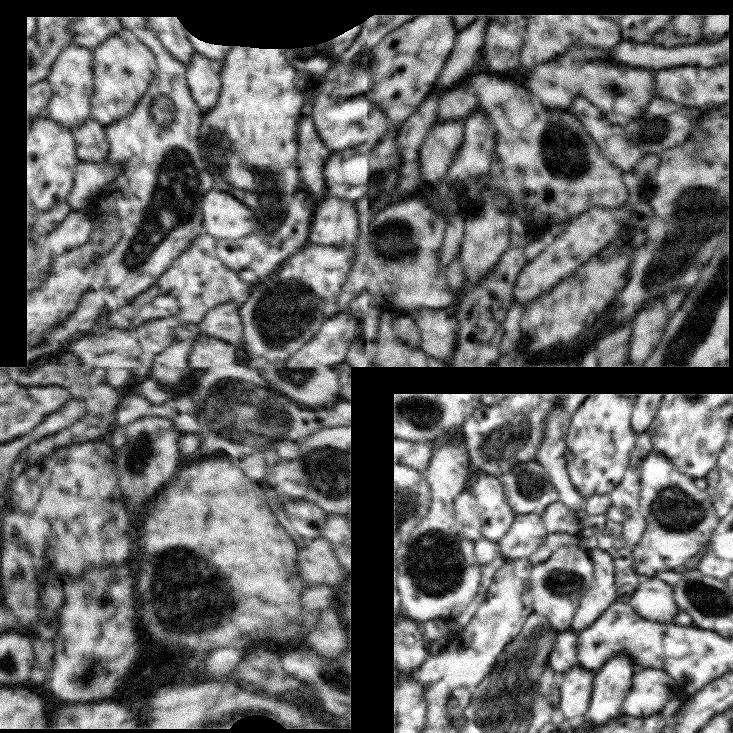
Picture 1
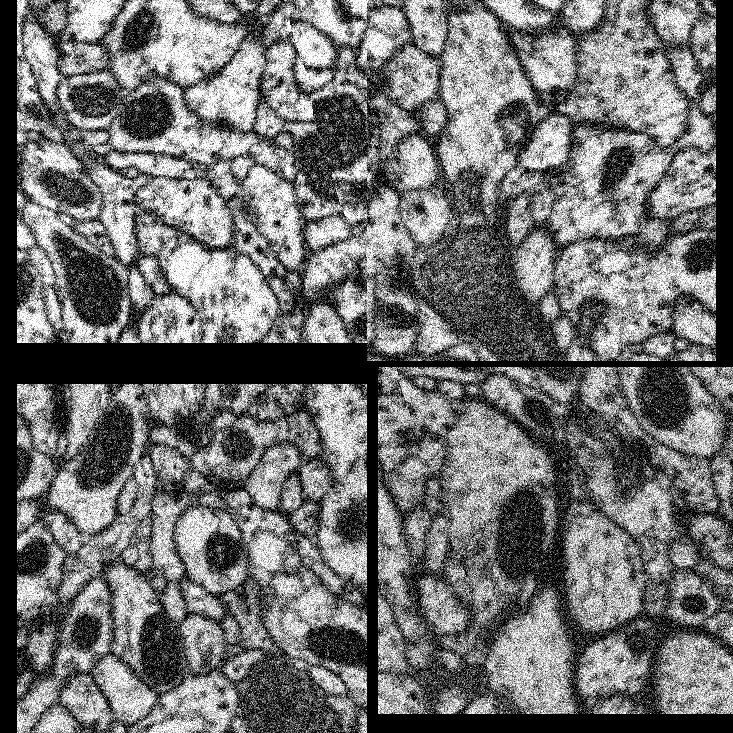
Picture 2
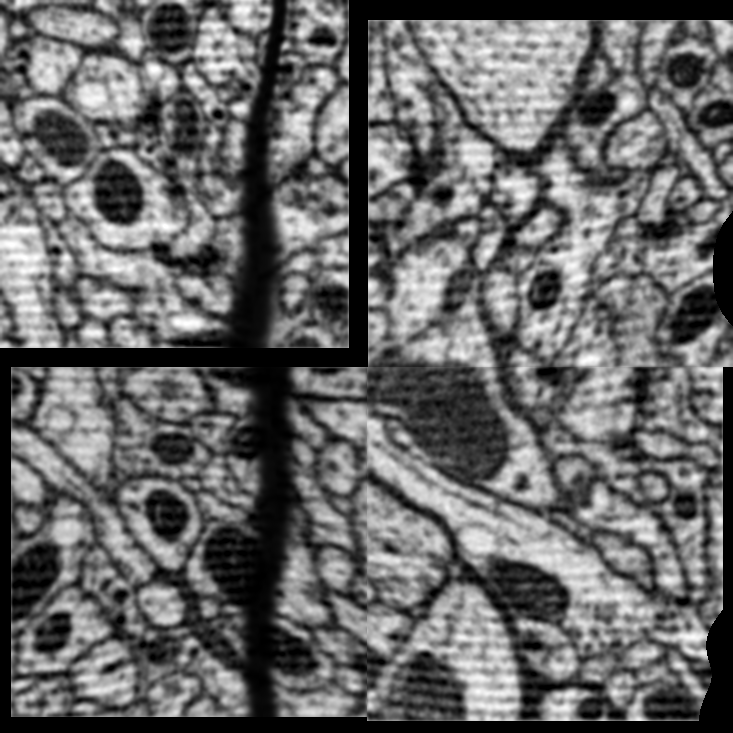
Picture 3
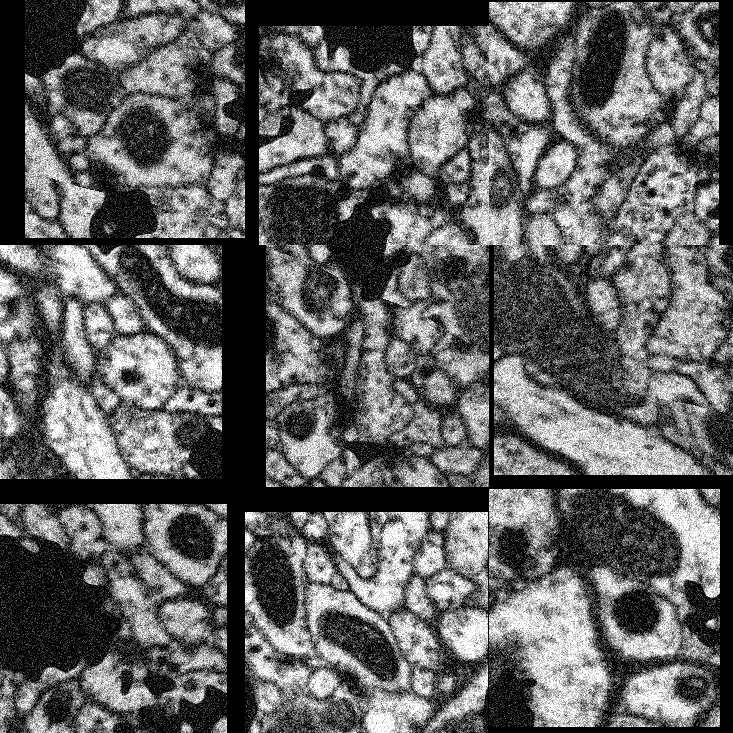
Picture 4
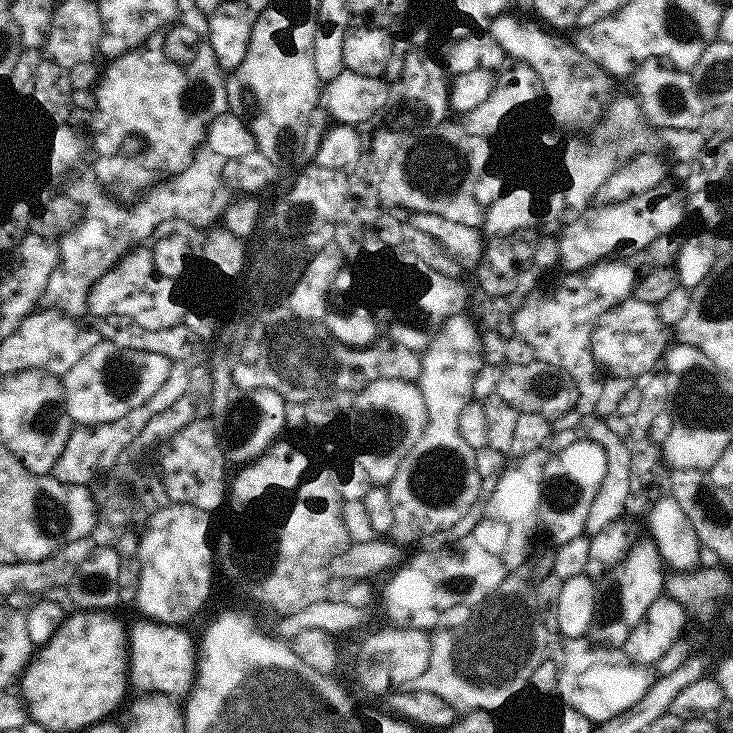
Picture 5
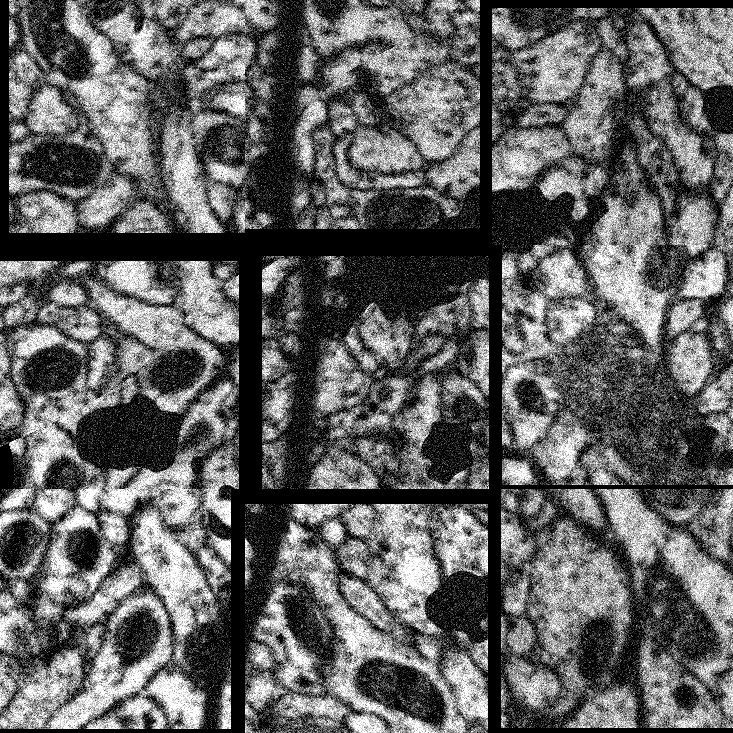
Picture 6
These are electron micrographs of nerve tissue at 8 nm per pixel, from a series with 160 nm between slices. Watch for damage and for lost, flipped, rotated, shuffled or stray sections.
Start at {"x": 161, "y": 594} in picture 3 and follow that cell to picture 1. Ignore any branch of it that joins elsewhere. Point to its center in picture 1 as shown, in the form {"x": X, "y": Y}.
{"x": 575, "y": 691}

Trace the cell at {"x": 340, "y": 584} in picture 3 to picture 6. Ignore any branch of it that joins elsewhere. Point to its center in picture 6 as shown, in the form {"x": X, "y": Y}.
{"x": 514, "y": 601}

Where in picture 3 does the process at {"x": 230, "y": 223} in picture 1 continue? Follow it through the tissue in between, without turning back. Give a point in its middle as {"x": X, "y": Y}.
{"x": 540, "y": 228}

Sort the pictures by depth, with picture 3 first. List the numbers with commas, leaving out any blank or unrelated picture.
3, 4, 6, 2, 5, 1

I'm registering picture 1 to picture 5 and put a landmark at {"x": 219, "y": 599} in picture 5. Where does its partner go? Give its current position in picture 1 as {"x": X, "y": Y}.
{"x": 151, "y": 654}

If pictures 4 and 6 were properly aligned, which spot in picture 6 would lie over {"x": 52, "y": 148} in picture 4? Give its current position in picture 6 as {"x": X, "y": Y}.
{"x": 190, "y": 210}

